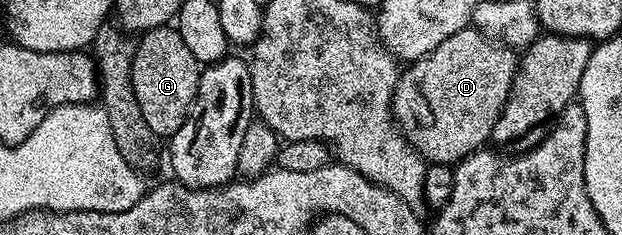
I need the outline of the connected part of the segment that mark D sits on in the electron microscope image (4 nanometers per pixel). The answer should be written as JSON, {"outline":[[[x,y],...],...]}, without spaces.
{"outline":[[[469,25],[446,37],[442,45],[438,45],[421,59],[405,66],[394,89],[392,113],[416,152],[429,164],[455,165],[472,152],[481,150],[491,140],[494,125],[506,105],[516,76],[517,62],[518,55],[513,48],[489,39],[487,35]]]}

